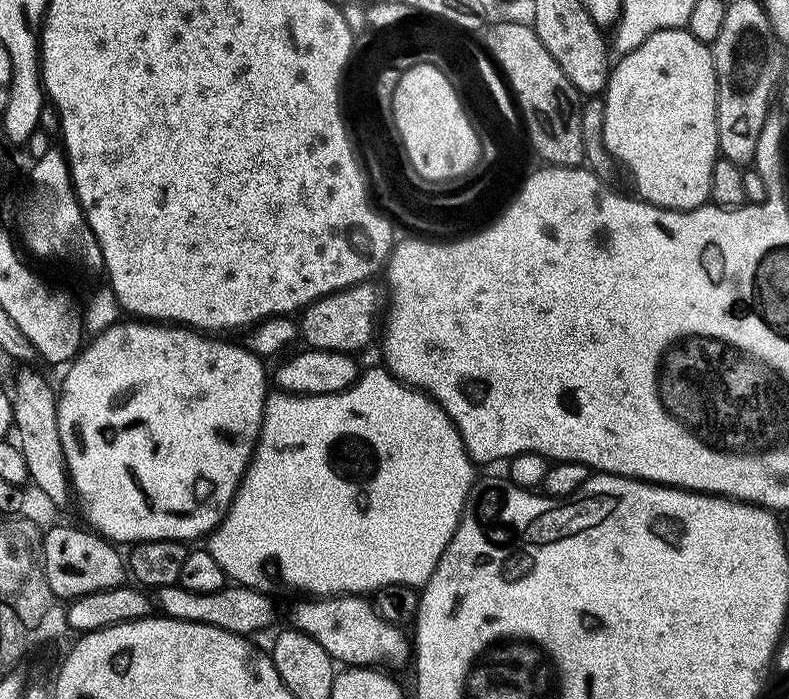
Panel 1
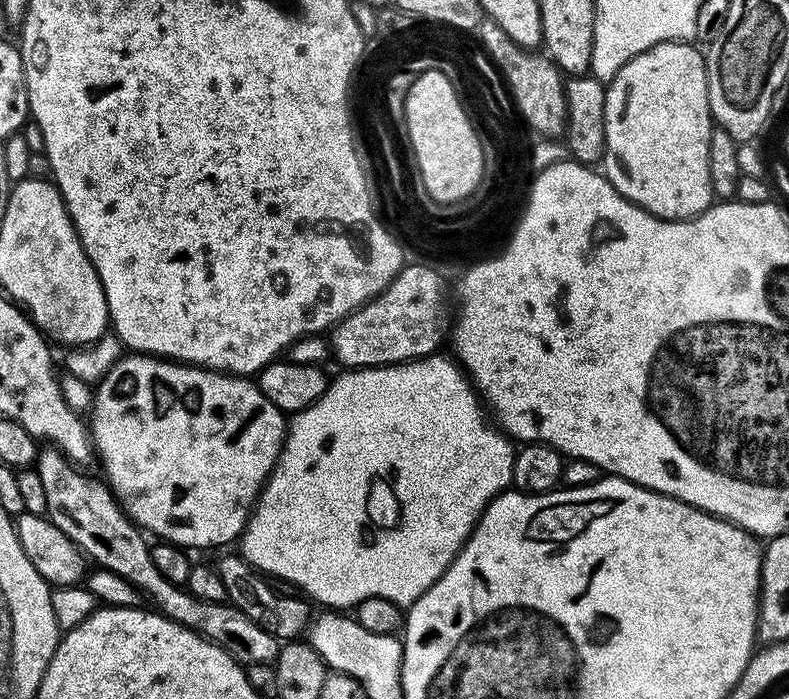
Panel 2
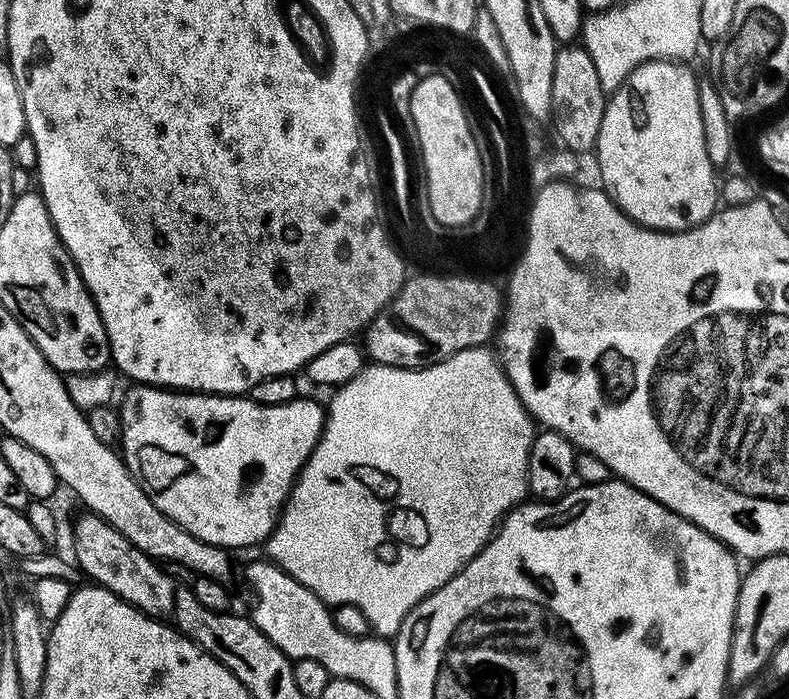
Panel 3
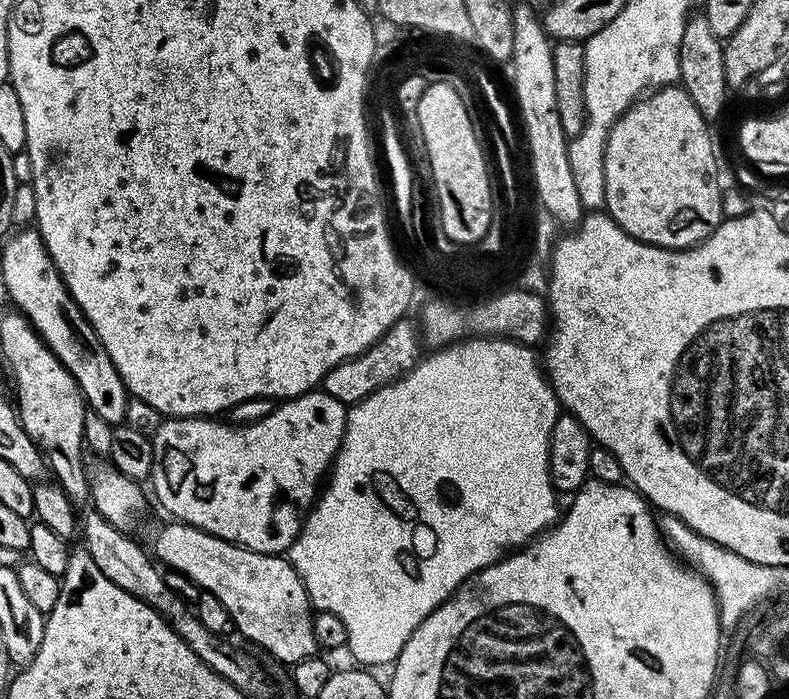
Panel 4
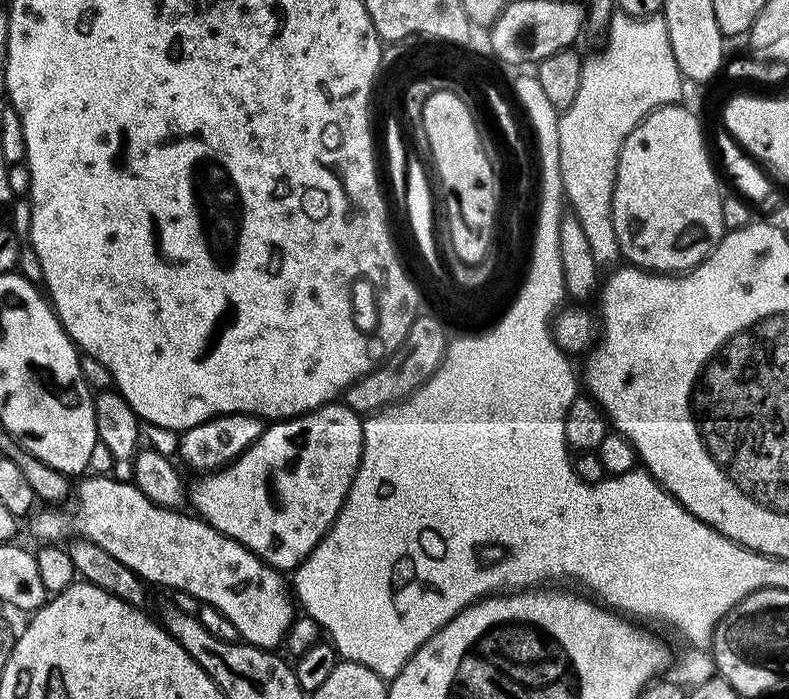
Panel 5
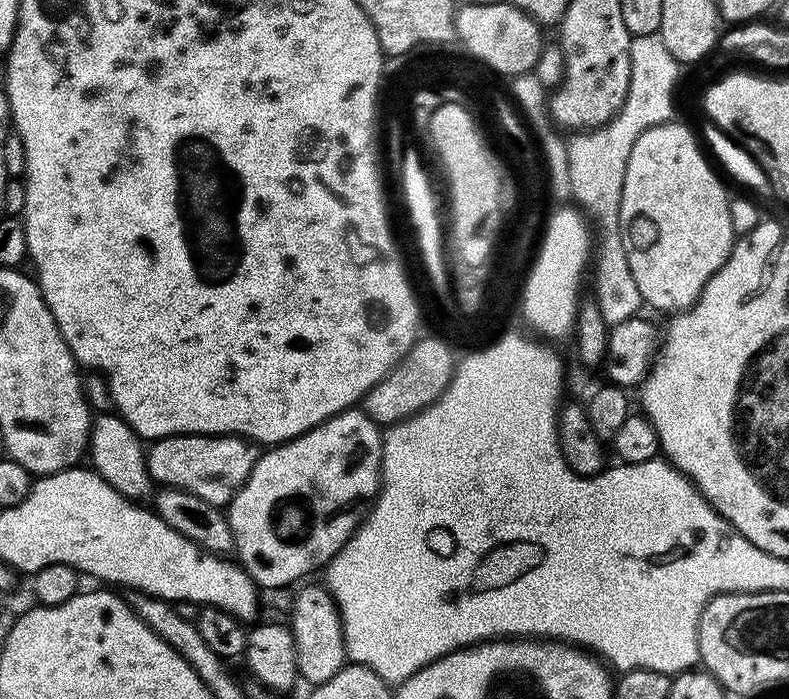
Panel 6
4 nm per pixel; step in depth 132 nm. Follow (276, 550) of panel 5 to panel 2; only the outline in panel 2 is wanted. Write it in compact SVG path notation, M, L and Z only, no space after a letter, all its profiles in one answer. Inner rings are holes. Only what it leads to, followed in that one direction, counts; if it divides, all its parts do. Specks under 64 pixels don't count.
M124 354L110 366L108 372L95 385L91 416L90 435L98 464L100 460L101 466L104 467L103 475L106 477L106 483L111 488L113 496L120 501L120 507L123 508L129 520L145 533L153 532L161 541L179 544L185 550L220 548L231 540L232 543L239 541L240 535L248 524L252 507L256 505L256 499L260 497L264 483L268 481L268 476L278 462L286 431L285 413L280 412L278 406L274 406L274 402L266 398L266 394L262 394L259 383L227 372L214 372L210 368L198 368L191 364L181 364L143 354Z

